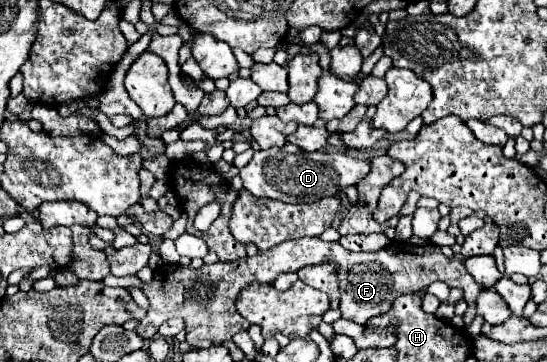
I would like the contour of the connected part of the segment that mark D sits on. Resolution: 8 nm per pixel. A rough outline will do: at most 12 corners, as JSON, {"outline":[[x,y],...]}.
{"outline":[[287,142],[237,168],[253,196],[299,204],[357,184],[369,162]]}

